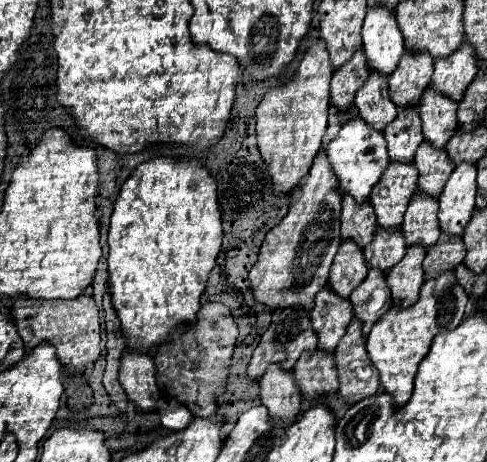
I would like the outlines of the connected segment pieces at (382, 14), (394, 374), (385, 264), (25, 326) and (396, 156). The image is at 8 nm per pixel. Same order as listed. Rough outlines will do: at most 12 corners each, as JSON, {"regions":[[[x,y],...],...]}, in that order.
{"regions":[[[367,11],[363,53],[367,67],[391,75],[405,53],[393,13]],[[447,271],[409,309],[391,307],[367,353],[393,405],[413,393],[437,333],[463,321],[467,293]],[[377,229],[363,249],[371,269],[387,273],[405,255],[401,229]],[[15,299],[25,349],[51,343],[67,373],[101,355],[99,313],[75,301]],[[415,107],[399,109],[387,125],[391,161],[411,163],[423,143]]]}

